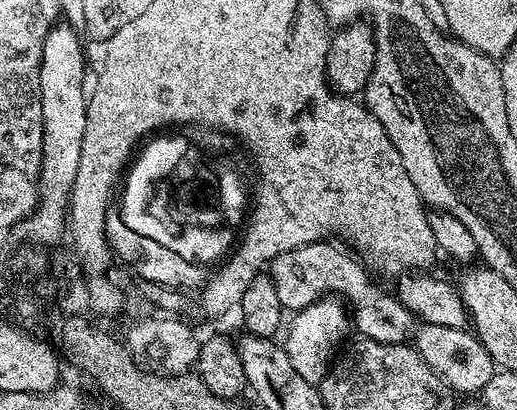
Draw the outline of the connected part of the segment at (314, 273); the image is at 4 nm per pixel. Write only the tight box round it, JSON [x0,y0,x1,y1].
[268,240,416,343]

